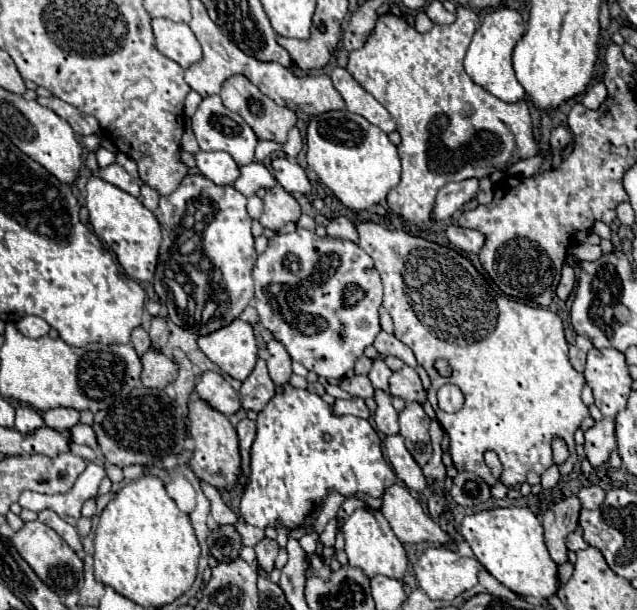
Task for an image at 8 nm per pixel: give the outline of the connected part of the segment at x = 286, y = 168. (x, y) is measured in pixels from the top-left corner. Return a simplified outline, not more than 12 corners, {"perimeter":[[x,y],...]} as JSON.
{"perimeter":[[275,158],[271,172],[287,192],[311,192],[295,160]]}

